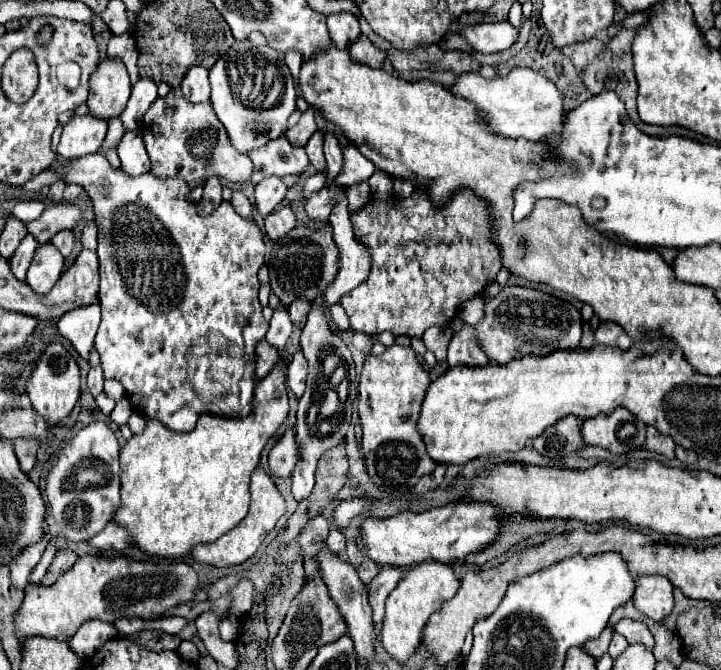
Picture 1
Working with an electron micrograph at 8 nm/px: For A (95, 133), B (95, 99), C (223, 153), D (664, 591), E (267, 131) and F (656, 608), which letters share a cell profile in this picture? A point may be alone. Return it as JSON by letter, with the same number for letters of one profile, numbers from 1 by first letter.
{"A":1,"B":2,"C":3,"D":4,"E":5,"F":4}

